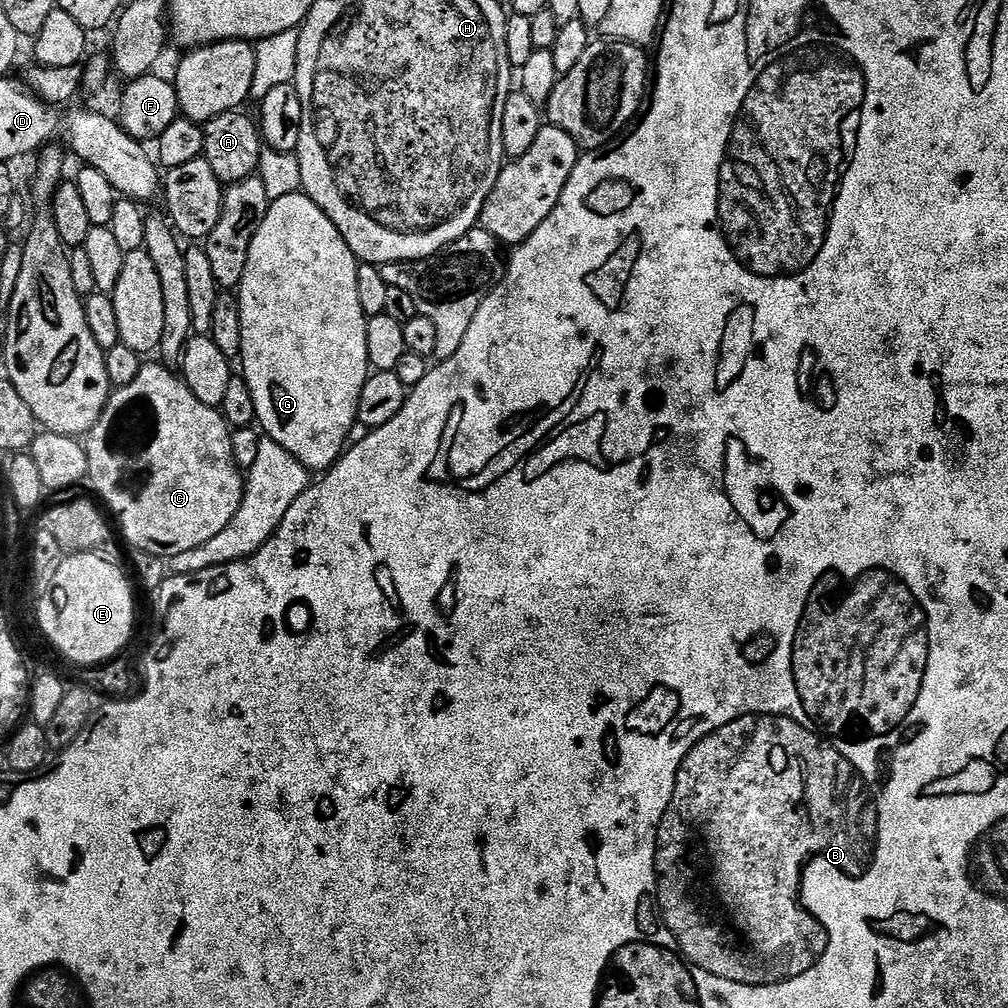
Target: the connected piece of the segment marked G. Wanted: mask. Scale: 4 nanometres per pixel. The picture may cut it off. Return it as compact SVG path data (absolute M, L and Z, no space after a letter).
M303 191L286 194L286 198L271 201L268 213L258 226L258 234L254 234L254 242L250 242L250 258L246 262L246 274L242 274L242 282L238 289L240 297L240 313L242 314L242 346L238 357L244 363L242 375L250 386L250 394L254 394L254 410L256 424L262 429L267 439L278 442L282 450L286 450L302 466L312 474L323 474L344 455L348 436L356 423L358 414L358 398L362 398L362 386L366 386L370 375L370 365L366 354L366 326L368 317L362 310L362 302L358 302L358 261L356 255L346 246L346 238L338 234L338 226L330 222L324 213Z

